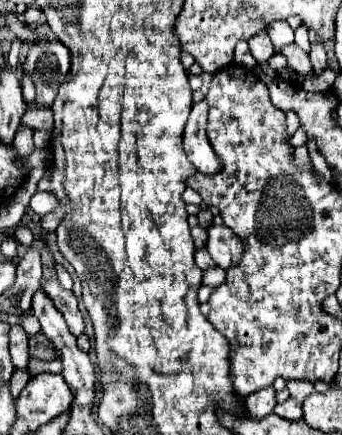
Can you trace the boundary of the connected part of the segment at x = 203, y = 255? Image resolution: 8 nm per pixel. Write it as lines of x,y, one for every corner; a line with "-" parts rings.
196,249
194,259
196,259
196,265
198,265
200,269
210,269
210,267
216,267
216,265
214,265
214,259
210,257
210,253
208,253
206,249

